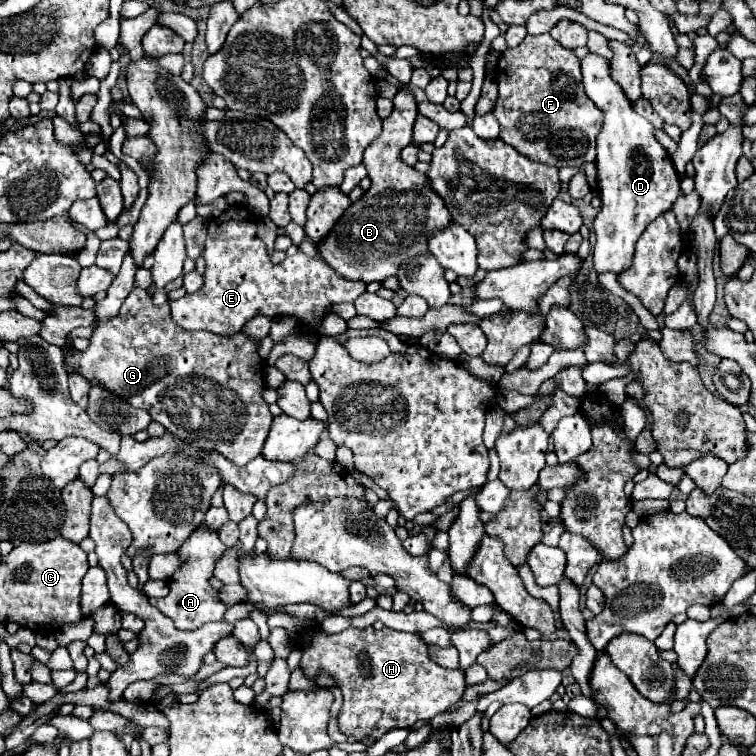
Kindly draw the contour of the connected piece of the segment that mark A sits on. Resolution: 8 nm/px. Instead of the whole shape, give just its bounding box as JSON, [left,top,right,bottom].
[151,529,227,631]

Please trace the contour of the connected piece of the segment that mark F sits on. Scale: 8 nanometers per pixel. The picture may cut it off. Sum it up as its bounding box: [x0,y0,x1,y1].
[493,33,603,167]

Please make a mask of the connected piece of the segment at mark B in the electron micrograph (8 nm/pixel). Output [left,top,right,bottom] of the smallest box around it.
[317,89,451,283]

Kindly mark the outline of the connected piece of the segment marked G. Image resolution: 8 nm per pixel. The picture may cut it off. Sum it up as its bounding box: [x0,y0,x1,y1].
[63,287,273,465]

